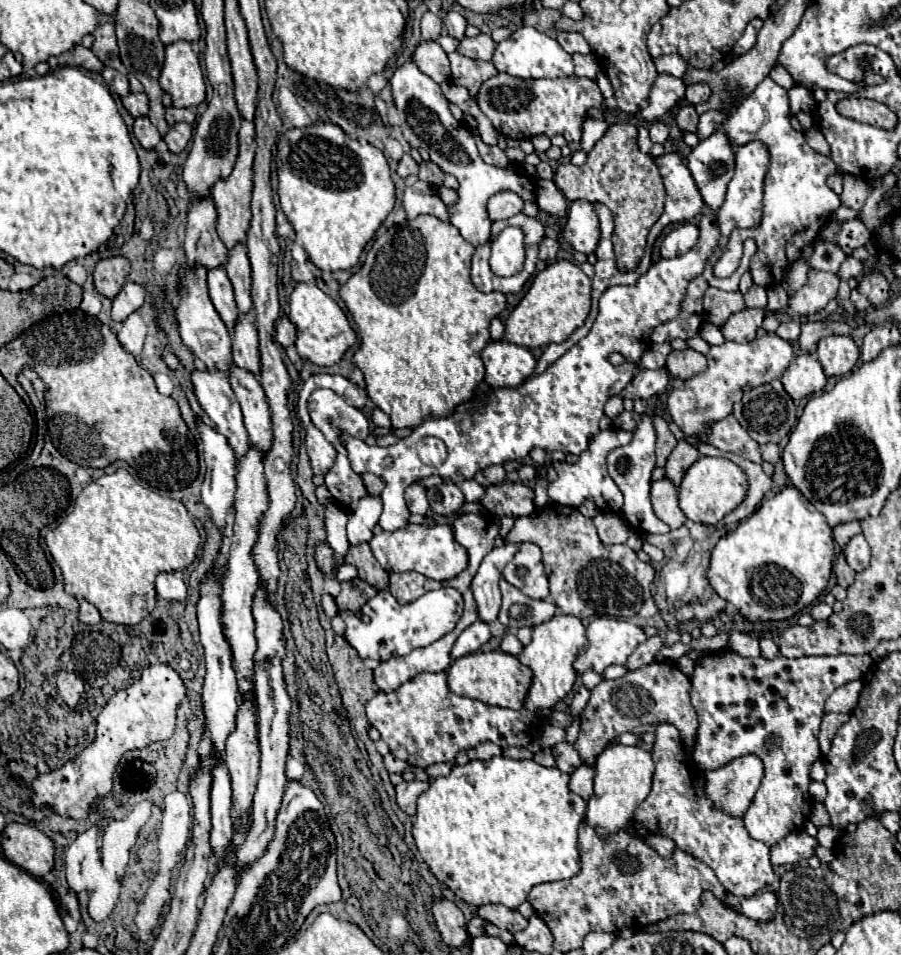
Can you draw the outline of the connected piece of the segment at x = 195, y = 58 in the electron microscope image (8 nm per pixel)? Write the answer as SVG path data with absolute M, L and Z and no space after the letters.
M187 41L165 47L165 63L159 77L163 91L173 97L175 107L197 107L205 99L205 79L199 55Z

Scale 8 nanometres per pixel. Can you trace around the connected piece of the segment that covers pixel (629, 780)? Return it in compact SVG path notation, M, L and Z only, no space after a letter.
M615 743L609 749L605 749L597 757L595 795L587 803L585 821L589 825L597 827L597 831L601 835L609 835L609 833L615 833L617 829L625 827L631 821L635 807L649 795L653 773L655 773L653 757L643 747L629 747L629 745Z

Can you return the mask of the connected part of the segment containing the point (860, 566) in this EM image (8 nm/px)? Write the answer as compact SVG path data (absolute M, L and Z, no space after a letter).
M861 533L849 539L843 553L845 553L845 559L853 571L863 571L869 565L871 553L869 553L869 545Z

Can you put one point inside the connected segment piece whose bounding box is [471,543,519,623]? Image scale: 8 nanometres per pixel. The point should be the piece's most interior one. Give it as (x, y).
(485, 586)

